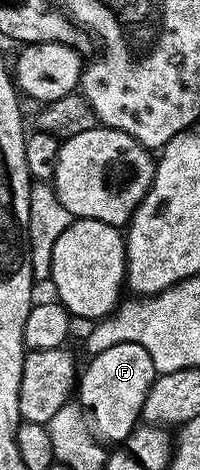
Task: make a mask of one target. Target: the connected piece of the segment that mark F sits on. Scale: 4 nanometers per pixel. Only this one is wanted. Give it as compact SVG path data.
M114 340L106 349L101 349L89 361L89 366L79 373L75 397L84 409L93 432L102 442L120 443L133 434L142 420L143 403L147 391L159 376L151 355L139 343Z

